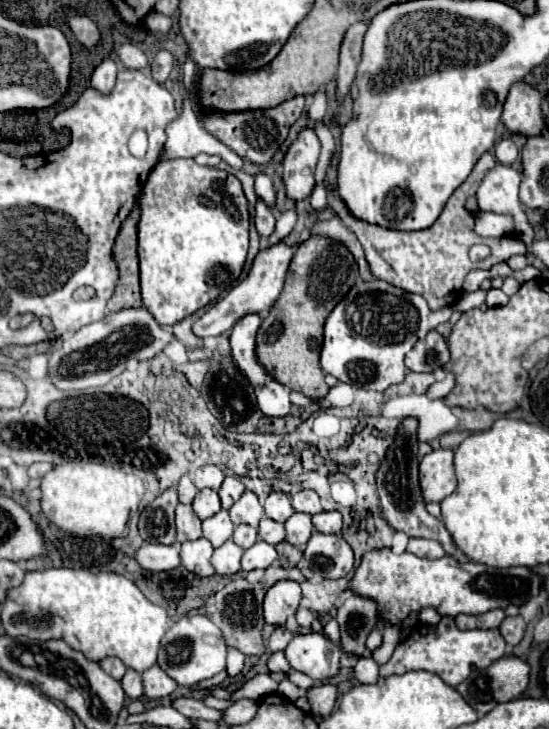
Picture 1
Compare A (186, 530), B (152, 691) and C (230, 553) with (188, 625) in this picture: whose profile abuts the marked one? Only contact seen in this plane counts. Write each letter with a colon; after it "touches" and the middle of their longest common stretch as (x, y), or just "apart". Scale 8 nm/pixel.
A: apart
B: touches (167, 674)
C: apart

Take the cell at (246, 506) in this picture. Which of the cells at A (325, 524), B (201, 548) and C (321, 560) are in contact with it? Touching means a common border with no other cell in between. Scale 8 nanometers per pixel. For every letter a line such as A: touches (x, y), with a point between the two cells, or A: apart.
A: apart
B: apart
C: apart

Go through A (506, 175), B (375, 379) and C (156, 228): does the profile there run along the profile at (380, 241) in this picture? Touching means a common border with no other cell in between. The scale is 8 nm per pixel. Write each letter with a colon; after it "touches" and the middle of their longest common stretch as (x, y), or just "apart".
A: touches (484, 176)
B: touches (412, 292)
C: apart

